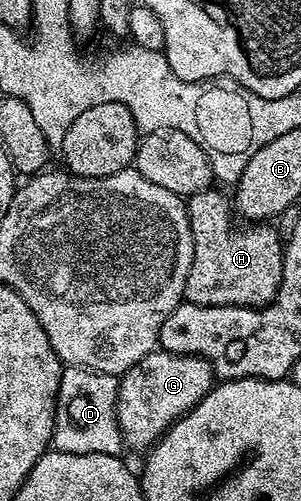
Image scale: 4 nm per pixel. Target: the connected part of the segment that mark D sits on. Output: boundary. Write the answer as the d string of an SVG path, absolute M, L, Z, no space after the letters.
M65 366L61 372L61 387L57 390L57 416L52 445L63 454L116 454L123 450L121 430L117 427L117 383L111 374L86 370L84 366Z

